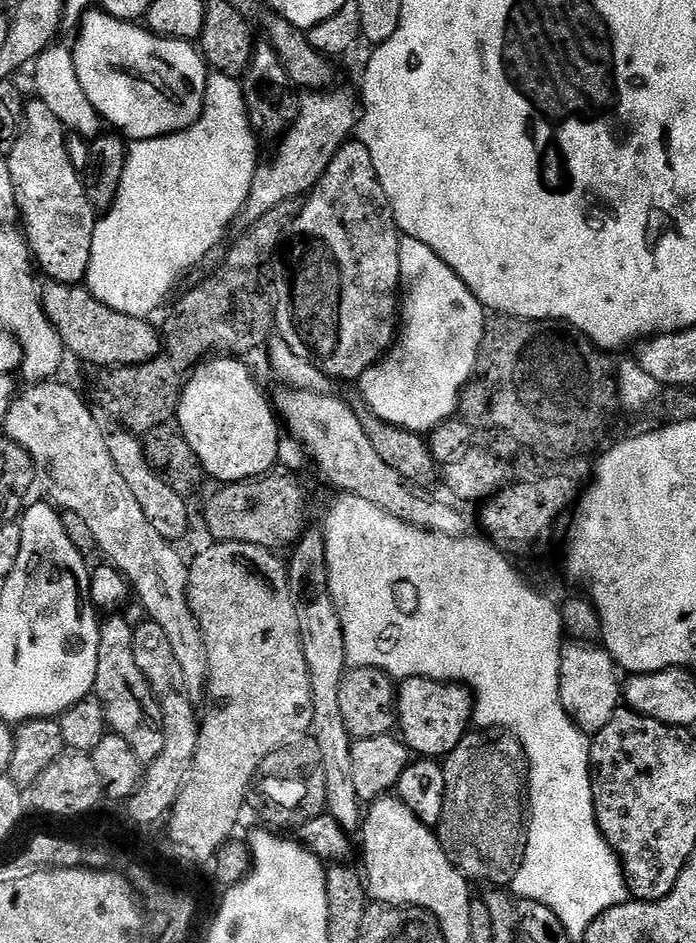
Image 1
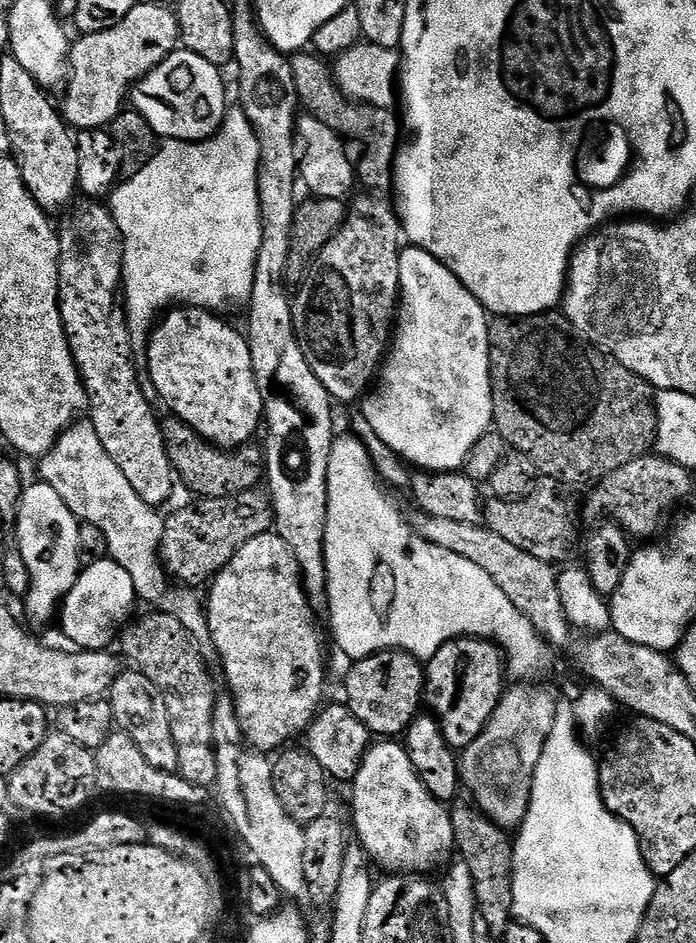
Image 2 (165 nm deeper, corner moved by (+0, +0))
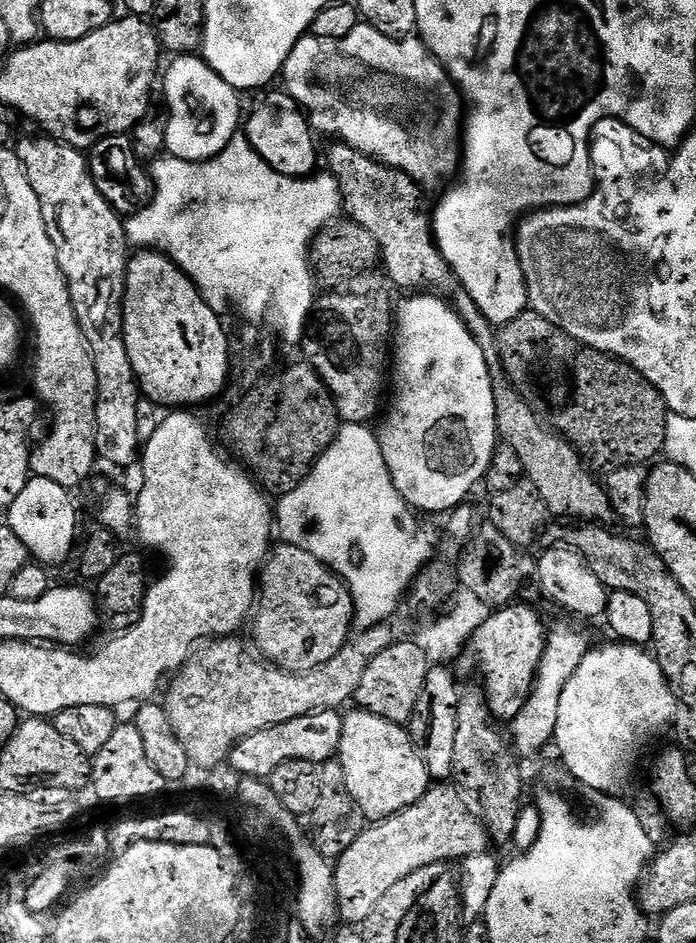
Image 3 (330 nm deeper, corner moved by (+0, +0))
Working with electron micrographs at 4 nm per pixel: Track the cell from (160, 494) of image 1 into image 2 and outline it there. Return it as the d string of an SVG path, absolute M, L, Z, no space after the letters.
M92 202L85 212L76 212L64 224L64 229L59 229L60 237L60 317L64 323L64 333L68 336L68 345L72 351L72 357L76 363L76 371L79 379L82 381L83 391L88 394L88 403L90 405L90 423L94 426L94 430L98 434L98 438L102 442L102 446L106 450L106 454L110 454L110 458L114 458L114 462L118 466L118 470L122 470L122 474L126 474L126 478L130 481L130 486L134 486L134 490L142 498L142 502L146 502L151 508L159 509L160 504L164 504L172 496L172 487L177 487L178 480L172 470L172 463L166 454L166 442L164 441L164 430L161 421L156 421L156 412L148 405L148 400L144 397L144 392L140 389L140 380L136 377L136 368L132 365L132 360L128 355L132 352L134 341L128 335L128 321L126 319L125 309L116 301L116 291L119 290L120 284L122 288L122 241L120 239L120 231L116 225L116 219L113 218L111 211L107 207L104 208L103 203Z

